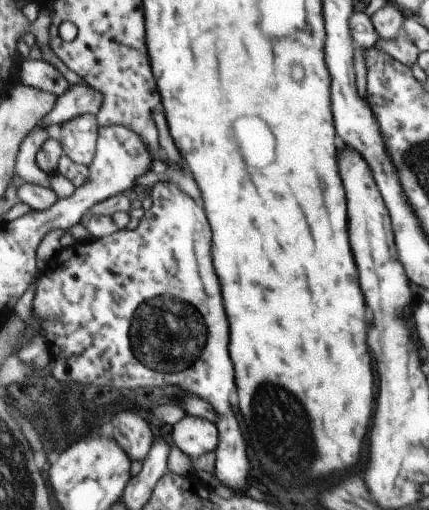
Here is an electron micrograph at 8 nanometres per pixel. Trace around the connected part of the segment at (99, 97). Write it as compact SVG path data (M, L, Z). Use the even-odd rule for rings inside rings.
M72 85L62 97L58 97L54 111L42 119L44 127L58 125L62 127L64 123L82 117L82 115L98 115L104 105L104 95L90 85Z

